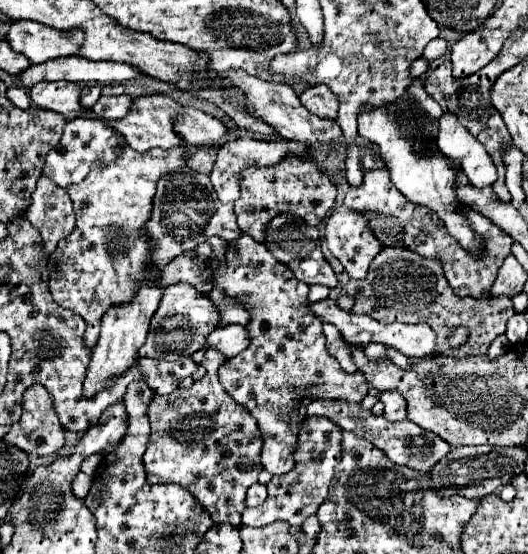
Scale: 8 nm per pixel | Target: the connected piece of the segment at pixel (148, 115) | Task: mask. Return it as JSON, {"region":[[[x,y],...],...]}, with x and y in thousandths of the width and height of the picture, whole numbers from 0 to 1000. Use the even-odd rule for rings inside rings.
{"region":[[[273,171],[273,175],[258,175],[254,179],[254,200],[246,200],[246,208],[239,208],[239,215],[227,218],[201,218],[216,236],[231,240],[239,258],[246,258],[246,265],[254,265],[258,273],[273,276],[280,269],[303,265],[303,269],[326,269],[345,262],[345,247],[330,236],[330,215],[348,200],[348,193],[341,186],[333,186],[330,179],[314,175],[314,171]]]}

